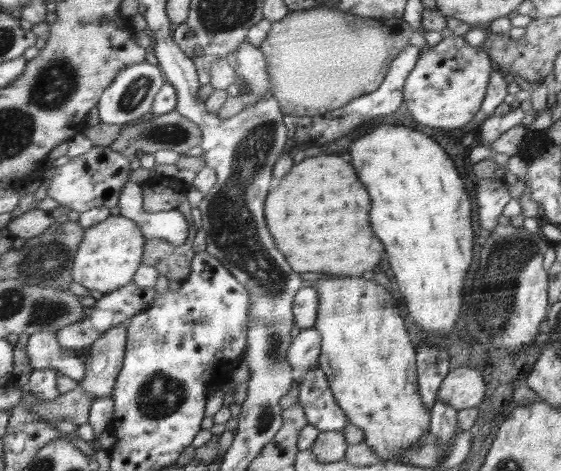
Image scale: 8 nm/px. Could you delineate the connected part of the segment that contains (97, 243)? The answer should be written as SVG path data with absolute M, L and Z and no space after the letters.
M111 216L99 226L87 230L83 244L74 264L74 281L89 291L96 290L104 295L113 294L129 286L144 265L144 253L149 240L145 237L141 225L128 216Z

